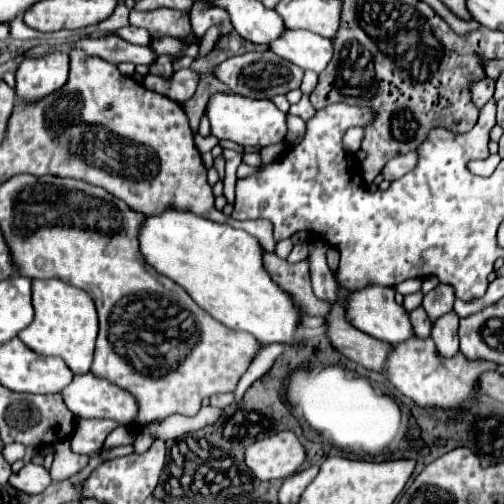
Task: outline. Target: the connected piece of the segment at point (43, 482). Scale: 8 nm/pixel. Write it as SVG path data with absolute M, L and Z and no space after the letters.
M26 463L18 473L10 475L10 485L22 493L38 495L52 483L50 473L36 463Z

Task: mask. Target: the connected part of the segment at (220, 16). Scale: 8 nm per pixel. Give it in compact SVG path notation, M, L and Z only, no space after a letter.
M196 1L190 9L190 19L192 19L192 29L198 37L202 37L210 25L222 23L222 21L226 21L226 27L222 27L222 33L230 33L232 29L228 13L220 7L214 7L212 1Z

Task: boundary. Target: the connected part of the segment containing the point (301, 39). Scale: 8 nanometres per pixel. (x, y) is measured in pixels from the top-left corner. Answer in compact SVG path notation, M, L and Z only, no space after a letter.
M286 31L282 37L278 37L276 41L270 43L270 49L302 67L302 69L310 69L310 71L324 71L330 63L330 59L334 57L334 45L332 39L326 39L322 35L314 35L310 31Z

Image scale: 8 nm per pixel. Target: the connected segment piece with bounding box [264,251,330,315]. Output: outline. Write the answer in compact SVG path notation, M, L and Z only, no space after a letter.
M264 251L264 263L266 263L266 269L270 271L272 279L282 289L286 289L288 293L292 293L298 299L298 303L302 305L306 315L328 315L330 305L322 303L310 287L308 261L300 261L300 263L292 265L292 263Z

